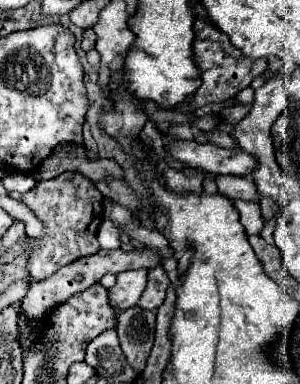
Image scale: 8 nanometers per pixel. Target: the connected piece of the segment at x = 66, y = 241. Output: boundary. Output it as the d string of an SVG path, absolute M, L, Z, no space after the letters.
M63 172L51 180L37 182L33 190L21 196L21 200L47 224L47 234L29 240L29 276L43 280L57 272L61 266L75 262L77 258L97 254L101 250L97 240L99 224L103 222L103 194L95 188L95 182L77 172Z

